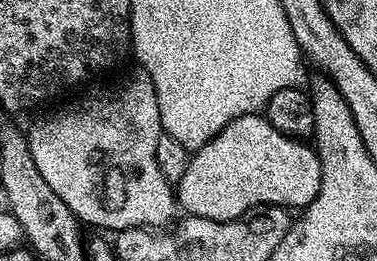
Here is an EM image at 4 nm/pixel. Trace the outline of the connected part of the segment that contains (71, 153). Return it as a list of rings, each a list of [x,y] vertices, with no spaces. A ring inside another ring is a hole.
[[[137,74],[137,78],[132,78],[105,94],[92,94],[89,98],[34,123],[32,131],[27,131],[26,134],[28,151],[38,172],[42,172],[42,180],[46,180],[50,188],[54,188],[54,192],[81,223],[105,226],[111,232],[135,226],[164,228],[173,221],[172,213],[178,210],[173,187],[166,176],[162,176],[156,159],[162,127],[154,84],[147,74]]]

